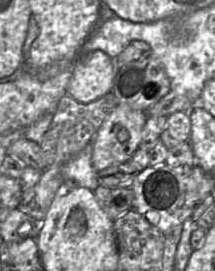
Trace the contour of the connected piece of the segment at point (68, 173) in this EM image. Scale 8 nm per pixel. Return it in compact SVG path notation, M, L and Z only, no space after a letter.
M92 143L88 144L80 153L66 162L61 170L64 181L72 180L77 186L95 190L99 183L97 172L92 163Z

